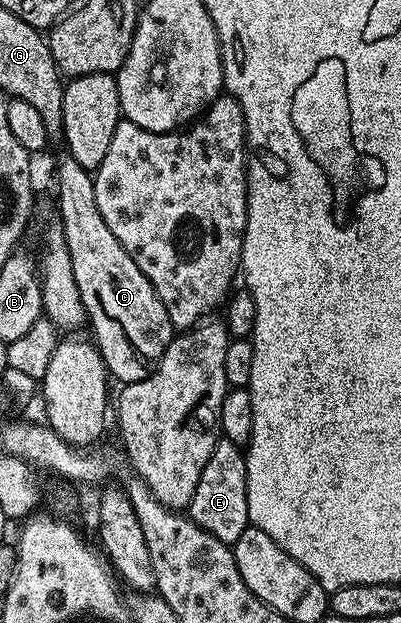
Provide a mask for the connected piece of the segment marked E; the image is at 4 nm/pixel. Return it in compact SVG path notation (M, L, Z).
M223 438L215 442L210 460L200 473L196 493L192 493L188 514L190 520L200 525L200 529L231 545L238 540L240 533L244 533L244 529L250 526L246 492L246 457L243 448Z

